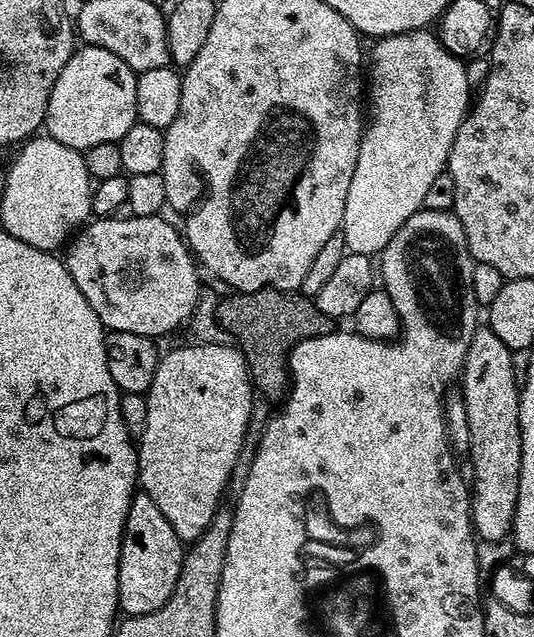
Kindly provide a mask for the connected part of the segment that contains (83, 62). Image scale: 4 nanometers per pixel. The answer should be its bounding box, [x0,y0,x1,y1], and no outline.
[45,45,138,153]

